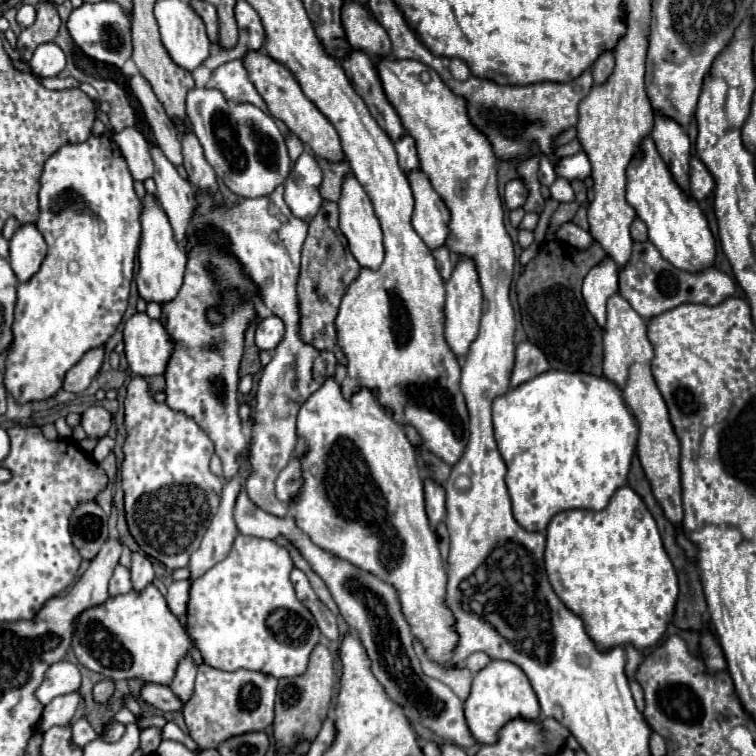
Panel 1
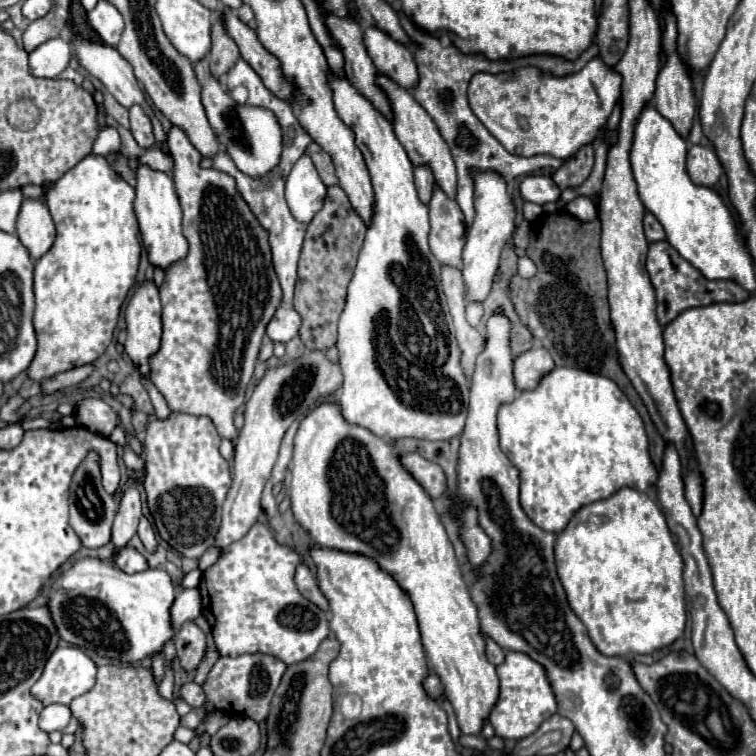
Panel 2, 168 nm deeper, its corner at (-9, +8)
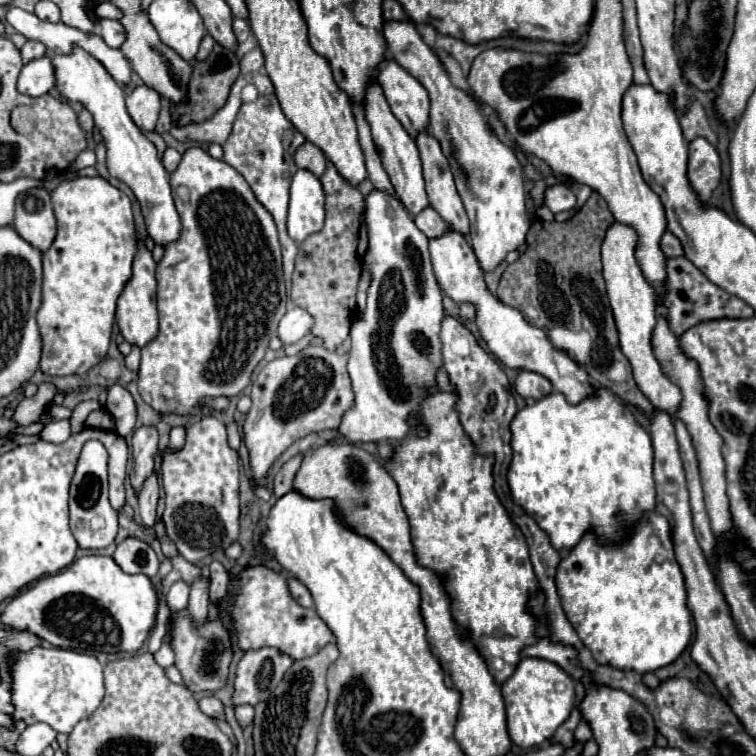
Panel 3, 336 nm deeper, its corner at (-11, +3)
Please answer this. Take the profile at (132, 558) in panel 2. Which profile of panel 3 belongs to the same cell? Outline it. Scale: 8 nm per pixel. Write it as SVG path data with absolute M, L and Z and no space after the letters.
M127 538L121 544L117 544L113 560L127 574L145 574L153 578L159 570L159 560L153 548L147 542L137 538Z

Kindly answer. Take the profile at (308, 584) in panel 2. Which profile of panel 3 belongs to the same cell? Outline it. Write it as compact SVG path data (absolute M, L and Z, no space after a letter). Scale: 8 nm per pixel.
M289 576L287 584L289 584L289 590L291 590L291 596L299 604L303 604L305 608L313 608L313 596L311 596L311 592L307 590L307 586L303 582L299 582L295 576Z

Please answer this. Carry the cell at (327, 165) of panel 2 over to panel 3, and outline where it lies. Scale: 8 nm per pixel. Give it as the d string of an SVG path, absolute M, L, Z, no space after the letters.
M305 142L297 154L295 154L295 164L297 168L305 168L309 172L313 172L317 178L321 178L327 170L327 158L323 156L321 148L317 148L311 142Z

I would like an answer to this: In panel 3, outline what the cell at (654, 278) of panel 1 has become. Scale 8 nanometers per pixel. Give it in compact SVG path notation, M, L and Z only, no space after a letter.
M669 258L667 260L667 278L663 282L663 300L661 306L667 310L665 320L673 334L683 334L687 328L695 326L703 320L713 318L747 318L753 316L755 310L737 296L727 294L723 288L711 284L687 258Z

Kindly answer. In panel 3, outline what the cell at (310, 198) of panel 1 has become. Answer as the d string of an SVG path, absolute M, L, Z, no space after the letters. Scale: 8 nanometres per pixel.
M297 170L291 182L291 200L289 200L289 218L287 230L293 240L299 244L323 228L325 194L321 182L307 170Z

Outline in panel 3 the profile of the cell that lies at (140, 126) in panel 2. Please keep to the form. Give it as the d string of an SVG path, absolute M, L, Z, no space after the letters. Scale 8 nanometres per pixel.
M145 84L139 88L133 88L133 92L127 94L127 112L133 118L133 122L147 134L155 130L157 116L159 116L159 94Z

